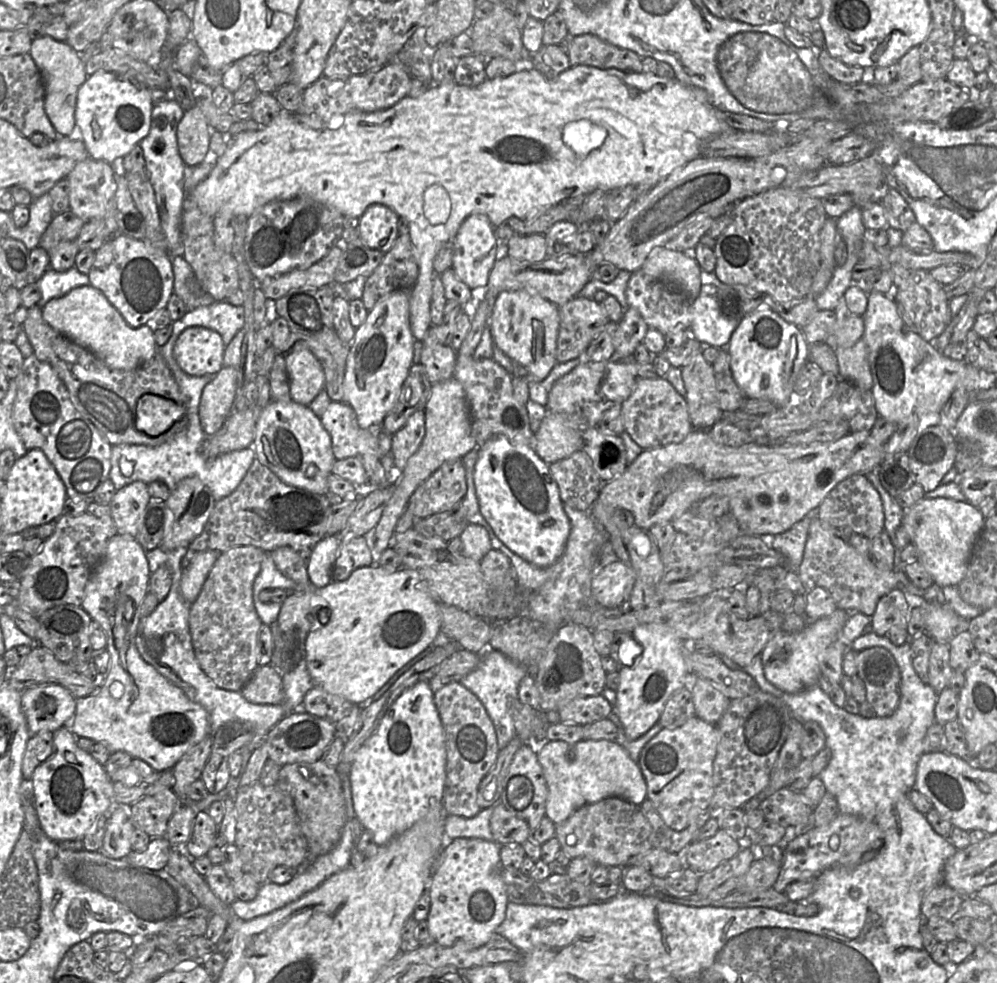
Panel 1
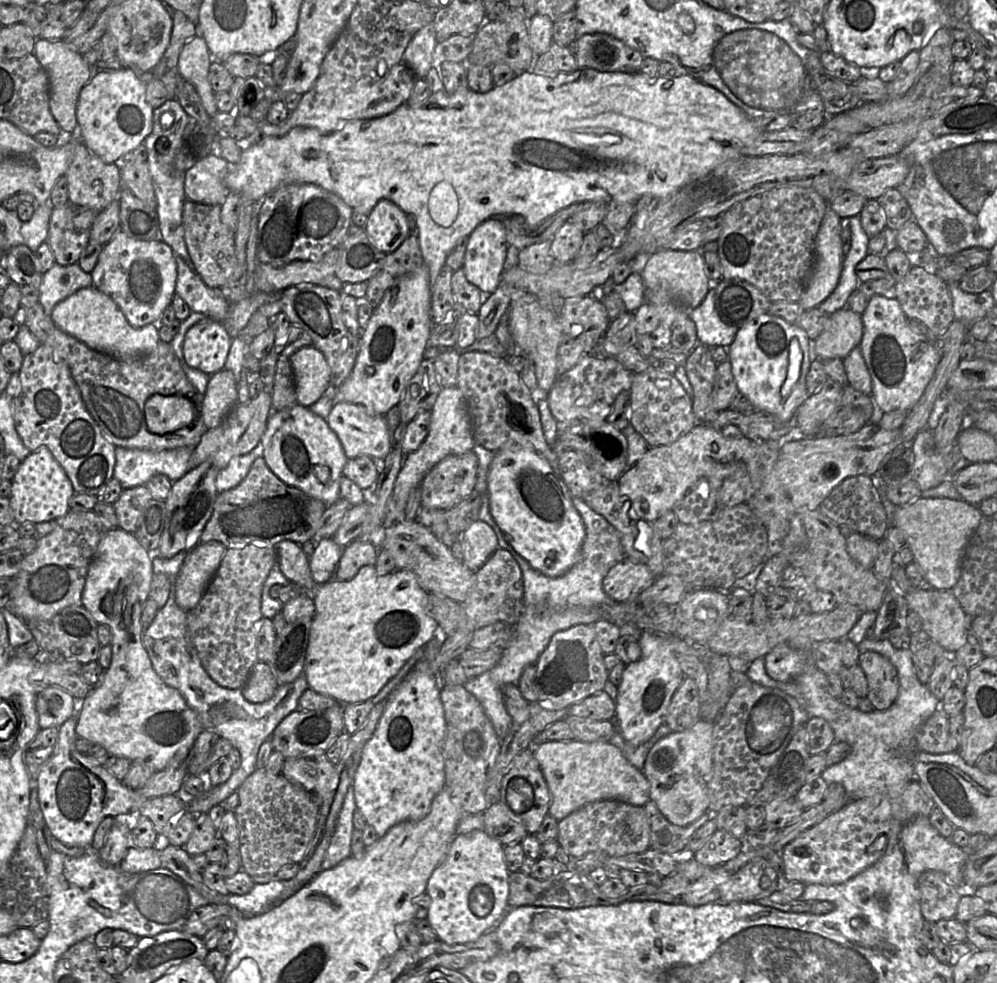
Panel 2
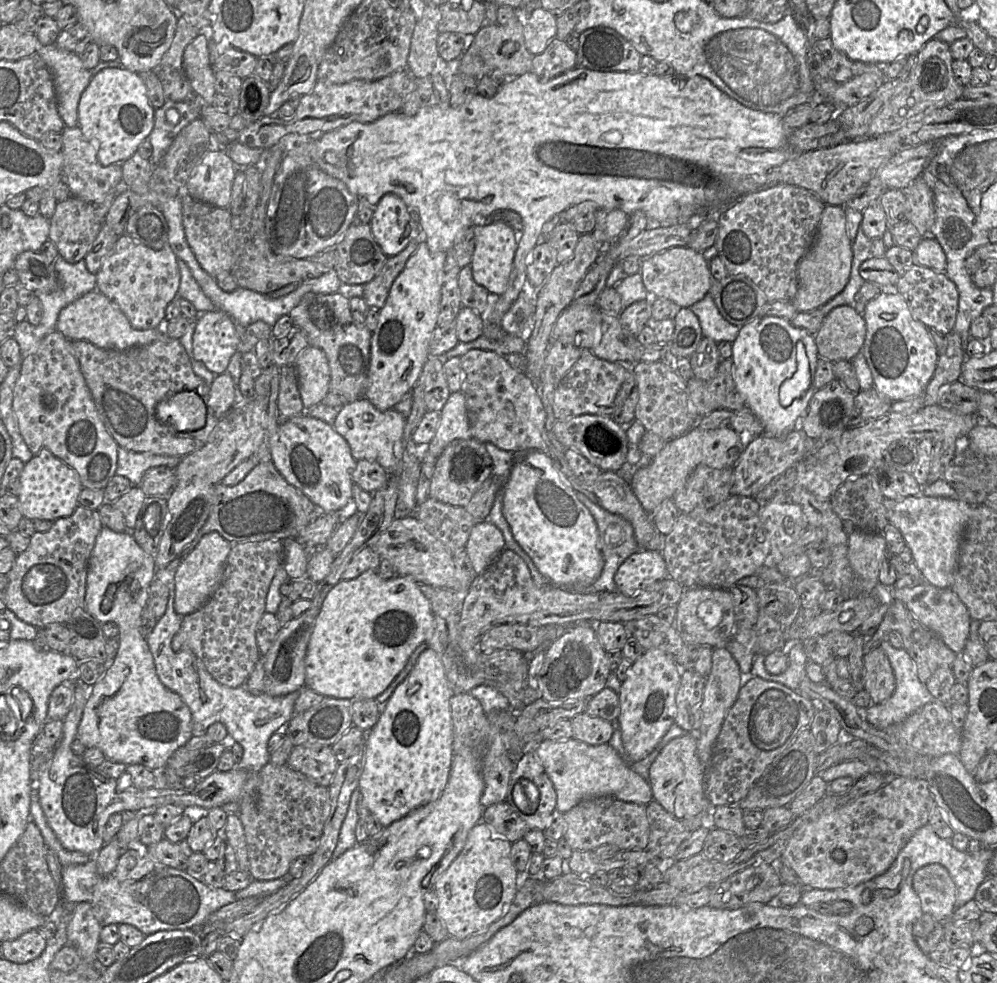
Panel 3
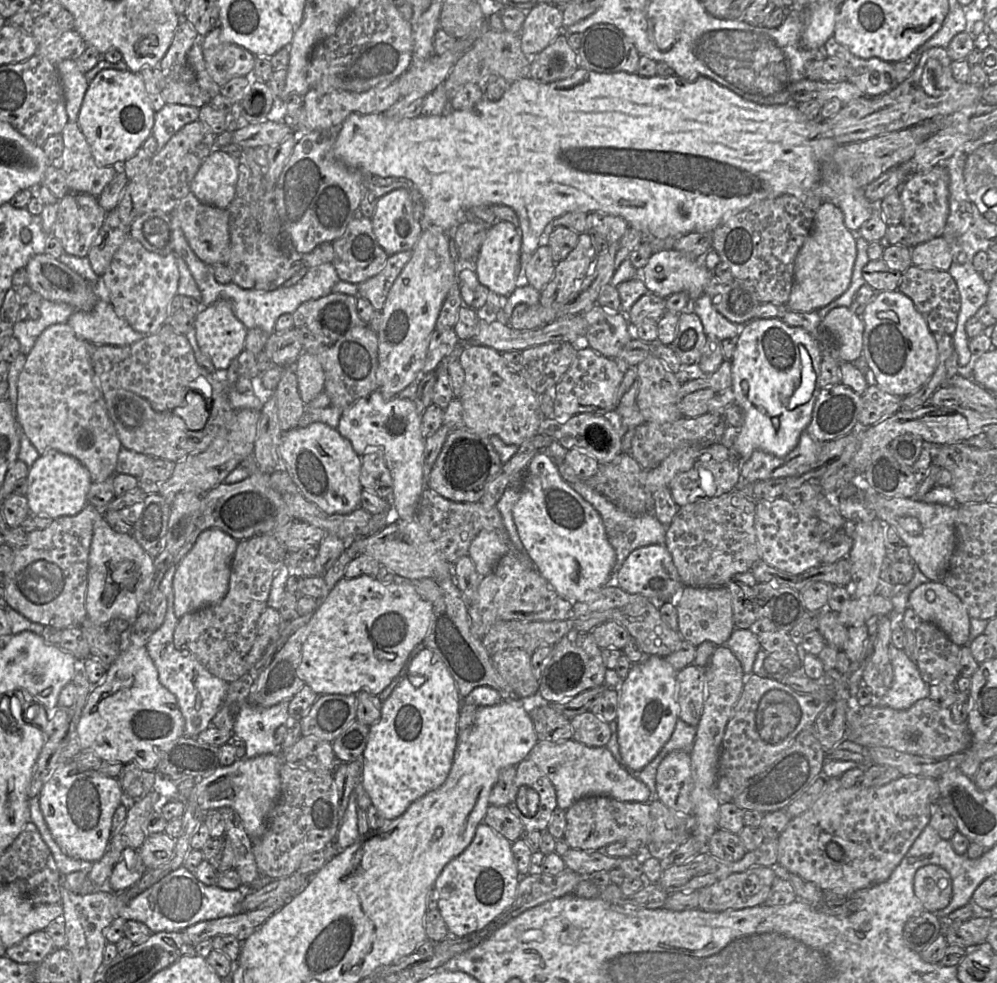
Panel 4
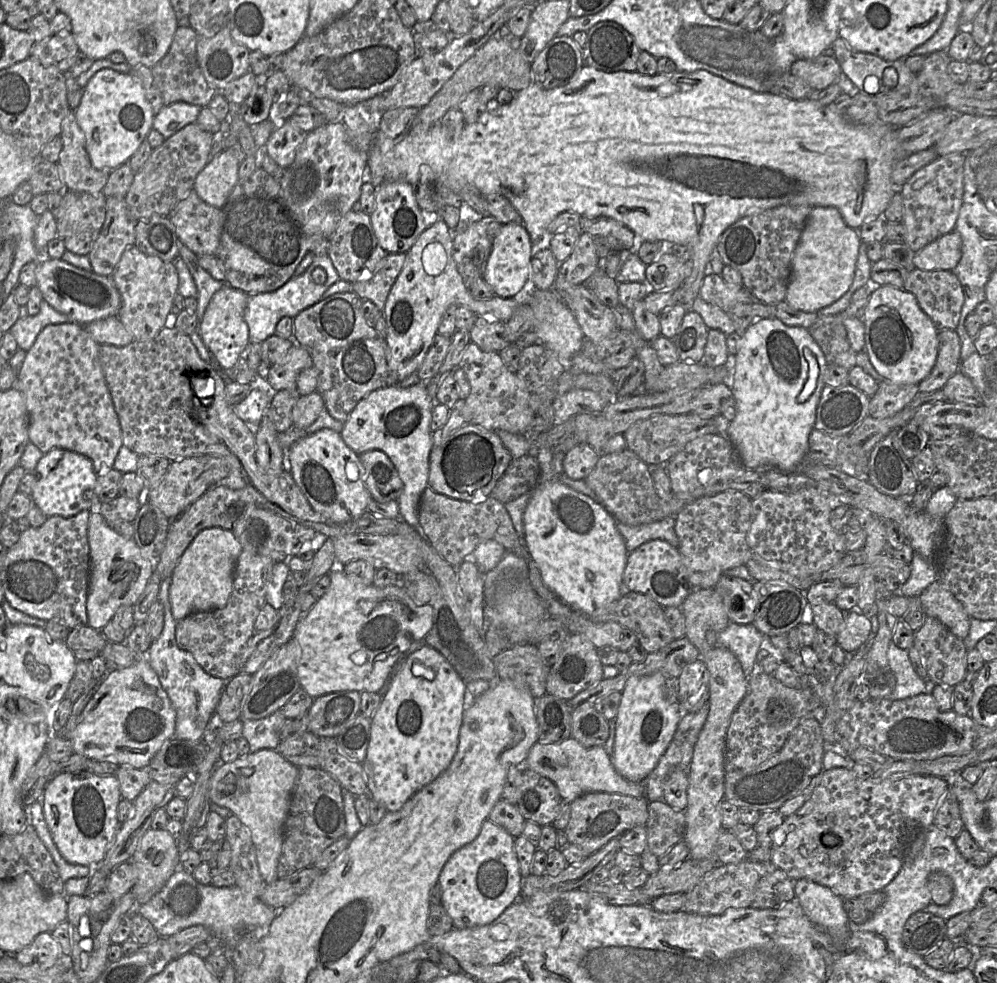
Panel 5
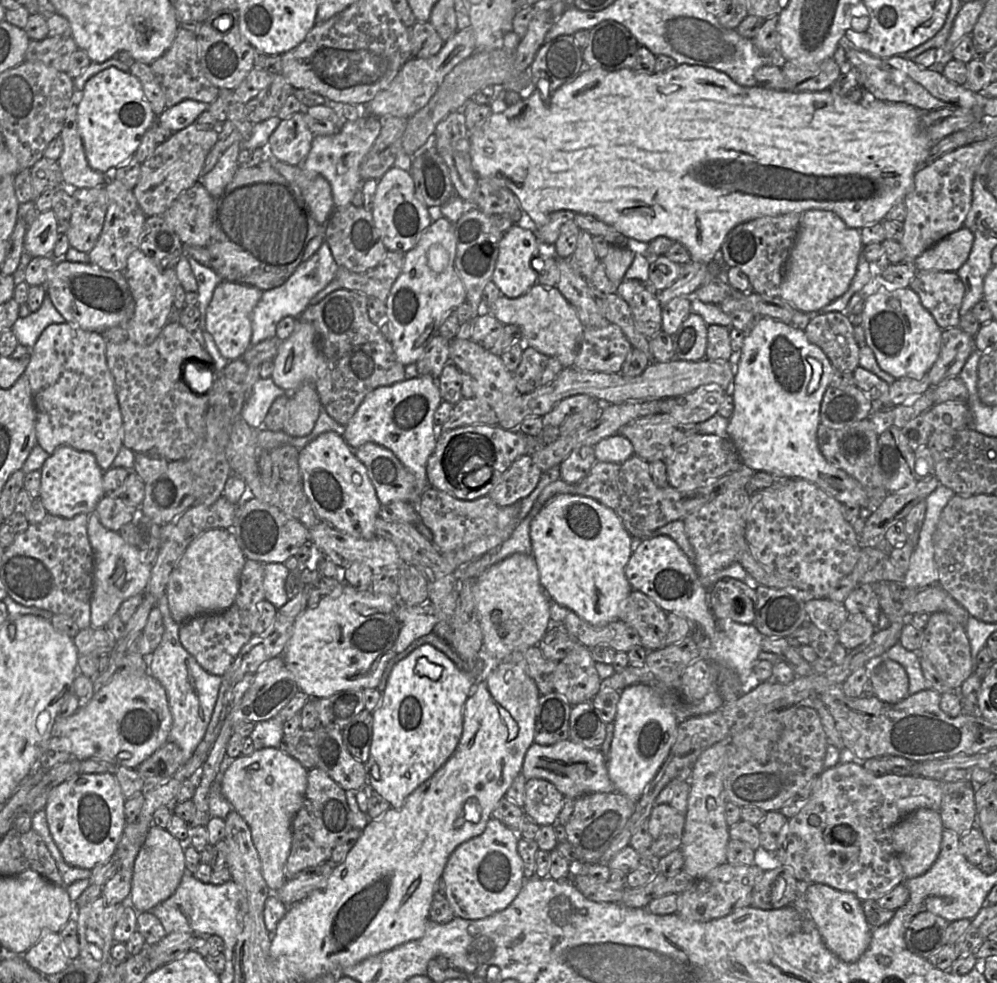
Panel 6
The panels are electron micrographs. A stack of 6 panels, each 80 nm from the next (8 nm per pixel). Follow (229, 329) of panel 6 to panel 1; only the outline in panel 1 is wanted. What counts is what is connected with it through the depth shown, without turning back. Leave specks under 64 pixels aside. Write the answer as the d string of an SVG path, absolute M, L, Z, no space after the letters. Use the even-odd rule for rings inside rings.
M191 326L184 329L176 340L173 357L189 375L214 375L224 366L225 349L222 336L217 331Z

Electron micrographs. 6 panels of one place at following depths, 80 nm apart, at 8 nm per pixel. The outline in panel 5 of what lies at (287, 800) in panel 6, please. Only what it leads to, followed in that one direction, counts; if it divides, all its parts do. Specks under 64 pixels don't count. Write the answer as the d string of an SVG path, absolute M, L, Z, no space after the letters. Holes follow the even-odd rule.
M262 749L219 765L210 779L211 803L229 809L250 831L259 872L266 885L278 879L284 828L298 776L299 768L277 750Z

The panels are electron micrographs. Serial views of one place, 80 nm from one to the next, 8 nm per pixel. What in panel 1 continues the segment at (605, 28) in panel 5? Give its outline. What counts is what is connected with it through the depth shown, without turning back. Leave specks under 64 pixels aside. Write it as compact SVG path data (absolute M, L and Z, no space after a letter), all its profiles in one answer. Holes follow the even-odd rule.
M592 34L570 39L568 56L571 66L585 65L598 69L618 69L640 73L641 57L635 52L609 44Z

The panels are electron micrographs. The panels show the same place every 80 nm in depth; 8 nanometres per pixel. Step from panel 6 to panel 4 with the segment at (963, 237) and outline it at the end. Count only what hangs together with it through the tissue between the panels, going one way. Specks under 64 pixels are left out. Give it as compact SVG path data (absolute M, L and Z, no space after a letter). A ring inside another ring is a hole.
M943 236L912 247L911 258L913 265L923 269L948 271L952 263L952 253Z

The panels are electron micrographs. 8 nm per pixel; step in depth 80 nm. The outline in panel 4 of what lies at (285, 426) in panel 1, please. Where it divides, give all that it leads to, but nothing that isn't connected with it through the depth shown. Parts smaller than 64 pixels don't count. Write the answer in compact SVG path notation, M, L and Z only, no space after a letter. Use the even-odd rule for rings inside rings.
M321 422L306 427L297 427L282 435L279 455L286 471L291 476L303 496L328 515L349 514L361 507L360 483L361 456L357 455L352 444L337 429Z

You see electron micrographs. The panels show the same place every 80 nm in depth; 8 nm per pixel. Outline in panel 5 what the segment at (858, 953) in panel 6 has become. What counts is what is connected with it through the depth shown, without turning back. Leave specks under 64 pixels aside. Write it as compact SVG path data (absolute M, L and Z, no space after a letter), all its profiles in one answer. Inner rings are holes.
M807 879L794 881L795 899L802 906L806 916L824 929L837 944L843 944L850 932L844 898L813 881Z

